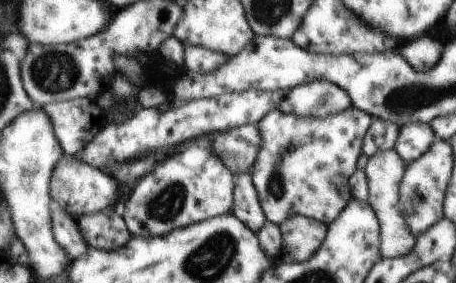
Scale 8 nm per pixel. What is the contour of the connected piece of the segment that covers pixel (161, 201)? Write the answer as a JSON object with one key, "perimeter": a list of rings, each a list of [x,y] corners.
{"perimeter":[[[212,133],[180,143],[174,152],[136,182],[119,213],[134,238],[158,238],[173,230],[230,213],[234,206],[235,174],[212,150]]]}

